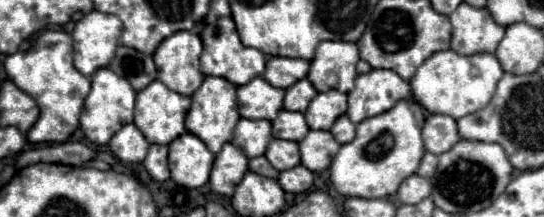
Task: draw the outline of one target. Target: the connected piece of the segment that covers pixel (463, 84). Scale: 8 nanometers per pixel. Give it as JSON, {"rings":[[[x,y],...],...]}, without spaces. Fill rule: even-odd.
{"rings":[[[453,50],[435,52],[427,58],[421,68],[417,68],[415,76],[411,78],[411,90],[415,100],[429,112],[429,114],[447,114],[455,120],[467,116],[469,112],[477,112],[489,104],[493,98],[495,86],[501,80],[503,70],[499,60],[493,54],[475,54],[475,56],[459,56]]]}

